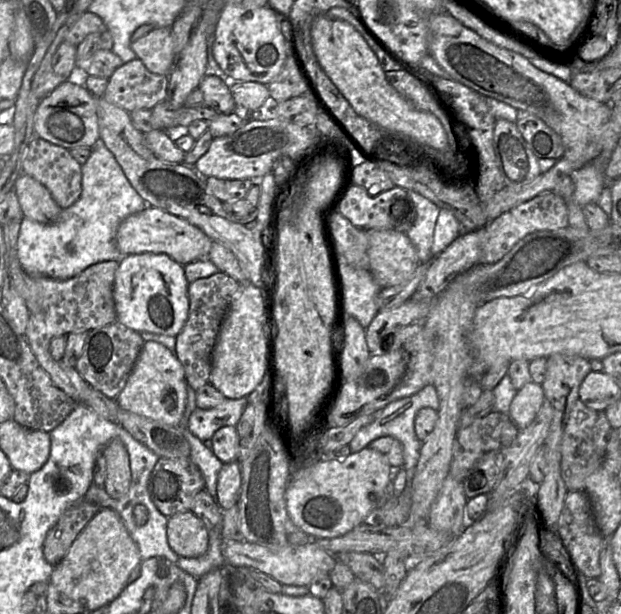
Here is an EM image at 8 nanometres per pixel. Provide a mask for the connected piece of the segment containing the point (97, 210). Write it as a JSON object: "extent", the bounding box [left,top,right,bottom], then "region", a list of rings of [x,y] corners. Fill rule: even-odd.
{"extent":[17,140,147,280],"region":[[[100,140],[82,165],[82,192],[78,200],[61,211],[52,223],[43,224],[24,217],[17,240],[17,258],[29,276],[44,276],[66,280],[87,267],[103,262],[120,262],[123,255],[116,243],[120,223],[129,215],[147,207],[145,200],[133,188],[114,155]]]}

